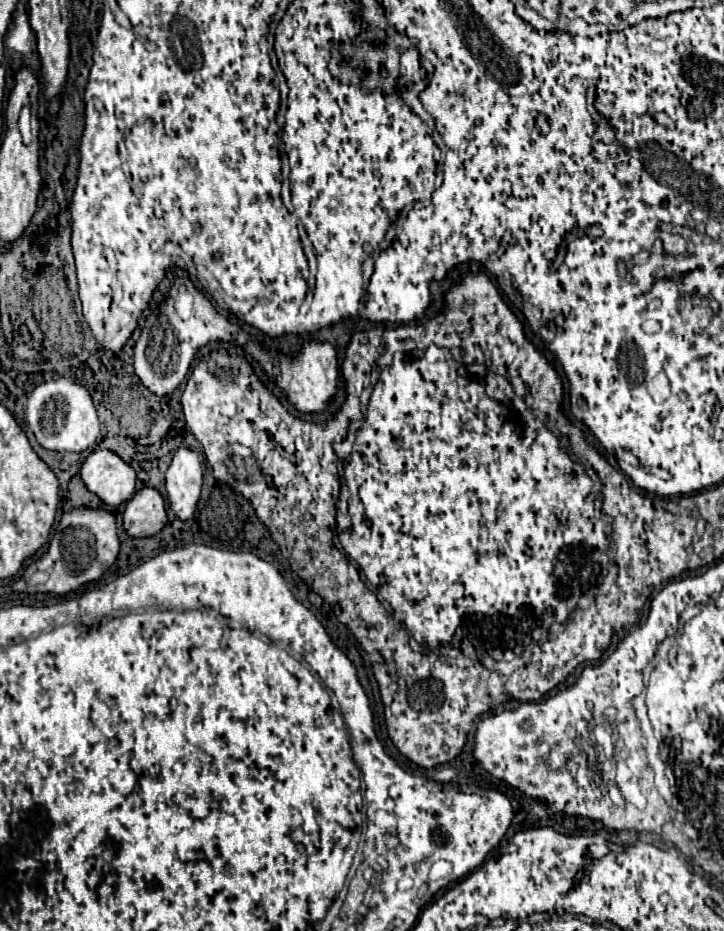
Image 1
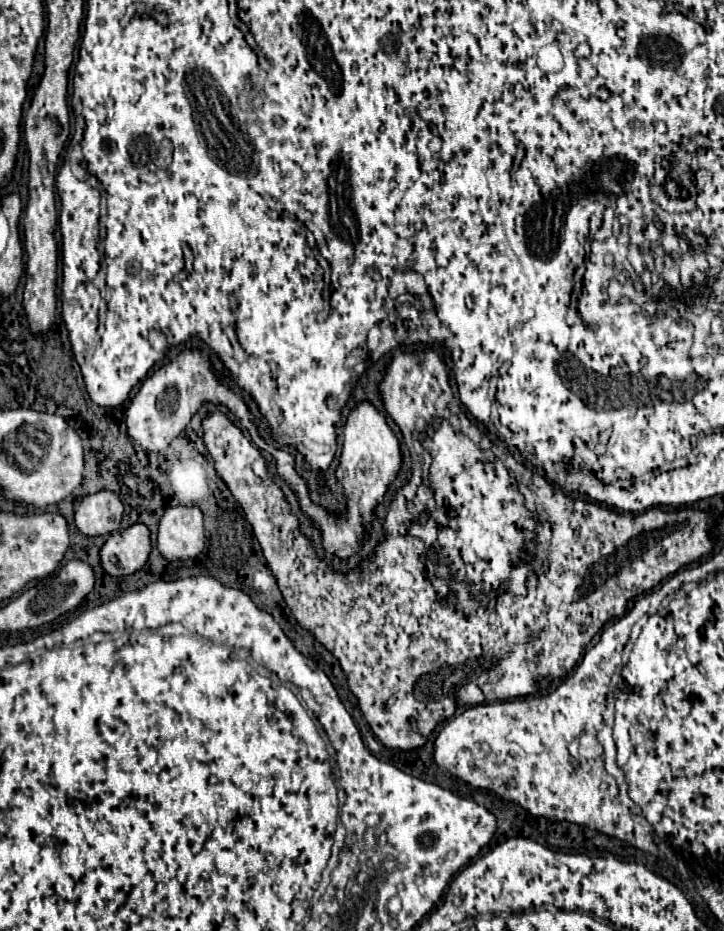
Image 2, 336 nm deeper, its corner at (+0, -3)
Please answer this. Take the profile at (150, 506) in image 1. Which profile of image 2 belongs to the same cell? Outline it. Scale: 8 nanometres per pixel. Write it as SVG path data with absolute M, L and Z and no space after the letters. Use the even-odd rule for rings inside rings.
M136 522L132 526L128 526L126 530L118 530L118 532L112 532L110 538L104 542L102 546L102 552L100 552L100 560L102 560L102 566L104 570L110 574L110 576L128 576L128 574L134 574L136 570L140 570L148 556L150 556L150 550L152 550L152 544L150 544L150 530L146 524L142 522Z

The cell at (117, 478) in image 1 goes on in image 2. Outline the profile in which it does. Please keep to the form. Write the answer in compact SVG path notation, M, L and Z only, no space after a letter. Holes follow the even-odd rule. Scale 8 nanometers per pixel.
M100 490L80 500L76 508L76 526L82 534L102 536L120 528L124 504L112 490Z

